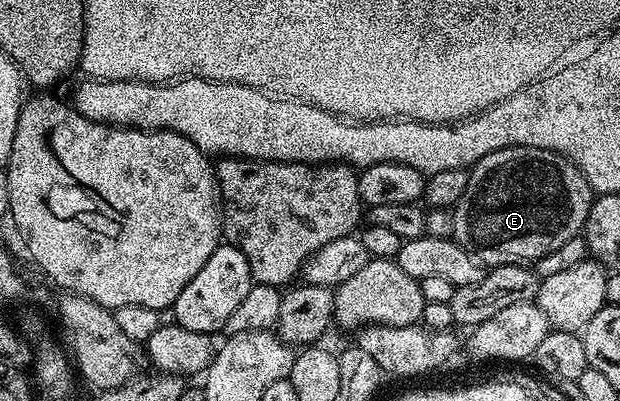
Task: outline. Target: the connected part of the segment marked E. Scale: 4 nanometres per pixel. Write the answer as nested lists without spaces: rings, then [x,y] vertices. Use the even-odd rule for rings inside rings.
[[[506,147],[481,157],[469,171],[469,185],[461,193],[461,201],[453,210],[454,240],[468,253],[475,256],[484,268],[490,269],[518,263],[530,264],[545,257],[553,249],[565,245],[573,236],[582,232],[589,217],[593,192],[589,181],[565,157],[545,149],[532,147]]]

